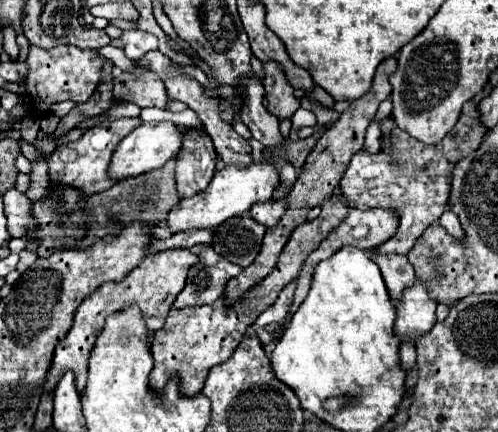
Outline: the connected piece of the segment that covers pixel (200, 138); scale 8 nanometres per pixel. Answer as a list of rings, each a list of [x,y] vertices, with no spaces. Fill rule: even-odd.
[[[188,129],[184,135],[184,145],[178,153],[176,163],[176,181],[178,197],[186,199],[202,193],[212,181],[216,167],[216,151],[212,139],[198,129]],[[210,143],[210,147],[208,147]]]

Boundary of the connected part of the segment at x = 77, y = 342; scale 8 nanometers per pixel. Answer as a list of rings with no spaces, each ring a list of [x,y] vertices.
[[[166,249],[166,251],[160,251],[160,253],[148,255],[120,283],[102,283],[100,289],[96,289],[92,295],[88,295],[82,301],[82,305],[78,307],[78,311],[74,315],[74,323],[72,323],[66,339],[56,347],[46,387],[52,391],[58,383],[58,379],[64,375],[64,371],[74,371],[76,387],[78,387],[80,393],[84,391],[86,373],[88,373],[88,357],[90,357],[90,351],[94,347],[96,337],[100,335],[100,331],[104,327],[104,319],[110,313],[116,313],[120,309],[126,309],[128,305],[136,303],[142,309],[142,315],[144,315],[146,325],[148,325],[148,337],[152,339],[154,331],[158,331],[164,325],[164,319],[166,319],[176,295],[184,289],[188,269],[194,263],[196,263],[196,255],[190,249]]]

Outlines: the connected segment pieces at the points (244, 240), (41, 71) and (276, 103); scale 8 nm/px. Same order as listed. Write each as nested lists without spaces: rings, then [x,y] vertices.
[[[250,215],[234,217],[216,227],[212,247],[218,255],[224,255],[224,259],[248,267],[260,253],[264,233],[266,227],[256,223]]]
[[[60,45],[44,51],[42,47],[30,47],[26,65],[28,65],[28,75],[26,75],[26,95],[30,97],[30,107],[34,115],[42,117],[50,113],[54,103],[60,101],[74,101],[74,103],[86,103],[100,79],[100,69],[102,69],[104,59],[94,51],[94,49],[76,49],[72,45]]]
[[[262,63],[264,67],[264,89],[268,99],[268,111],[278,119],[292,117],[294,111],[300,107],[298,99],[294,97],[294,87],[284,79],[284,71],[280,63]]]

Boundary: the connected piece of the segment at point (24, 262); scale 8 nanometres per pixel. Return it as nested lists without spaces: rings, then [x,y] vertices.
[[[25,249],[19,253],[19,262],[17,264],[16,270],[22,274],[28,270],[36,261],[36,254]]]

